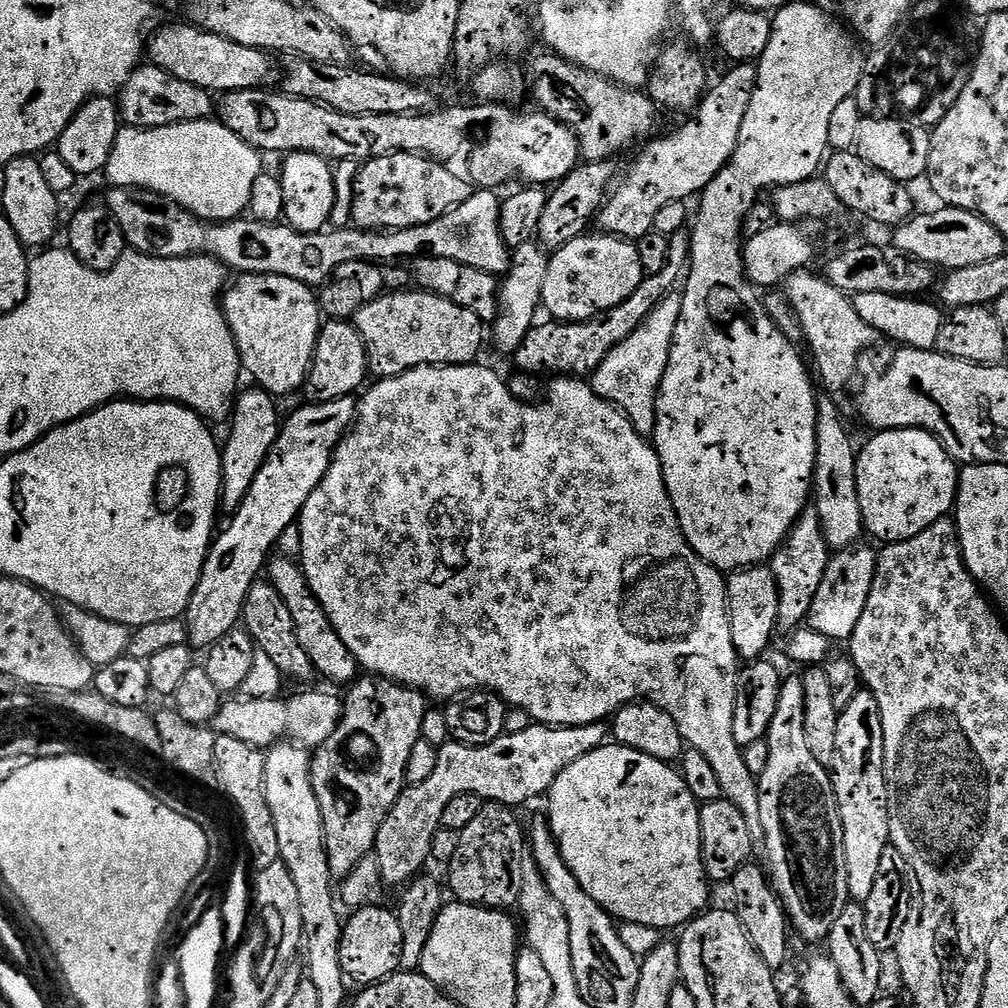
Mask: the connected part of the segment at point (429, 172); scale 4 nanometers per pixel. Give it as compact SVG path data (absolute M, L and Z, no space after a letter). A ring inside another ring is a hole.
M411 150L390 152L386 156L373 156L371 160L363 161L356 173L356 181L352 183L351 223L365 230L395 230L429 224L439 216L445 216L450 209L457 208L461 202L470 199L474 191L473 185L468 185L458 173L451 172L447 167L451 168L431 155Z

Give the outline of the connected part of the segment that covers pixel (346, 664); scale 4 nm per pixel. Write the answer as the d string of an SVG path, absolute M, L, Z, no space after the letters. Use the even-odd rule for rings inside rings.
M273 555L266 565L266 580L274 586L274 590L278 590L278 594L282 594L290 609L290 616L294 618L298 640L317 673L336 684L351 685L361 675L360 663L354 658L354 654L350 654L350 646L342 642L338 630L334 630L334 622L330 622L322 602L318 602L318 598L310 590L310 582L299 563L290 556Z

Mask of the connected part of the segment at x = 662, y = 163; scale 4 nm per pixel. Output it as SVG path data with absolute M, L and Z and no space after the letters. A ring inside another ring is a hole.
M740 62L732 68L720 81L713 83L700 101L700 107L687 117L688 120L673 136L665 140L652 138L648 144L632 160L628 168L628 177L611 189L604 205L598 213L599 231L609 236L618 236L621 240L640 240L647 232L654 229L654 218L658 218L662 206L670 206L675 200L691 201L697 194L703 192L714 177L732 160L734 150L738 146L738 134L742 134L742 122L746 119L746 110L750 110L750 98L754 98L756 89L757 65L752 62Z

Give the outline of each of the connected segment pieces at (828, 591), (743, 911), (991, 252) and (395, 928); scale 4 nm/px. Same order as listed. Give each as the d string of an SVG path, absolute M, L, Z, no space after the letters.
M860 547L837 551L829 559L826 575L818 586L818 594L814 594L814 602L810 602L807 627L818 630L818 634L826 634L829 642L851 641L854 626L858 626L858 618L862 618L862 610L866 610L866 598L870 598L870 590L874 586L877 549Z
M749 862L742 865L732 875L730 881L732 887L732 900L736 916L746 926L746 934L750 934L750 942L754 942L754 950L762 954L762 962L774 970L788 960L788 932L790 936L790 921L784 903L780 901L780 895L772 887L771 879L763 867L760 868L756 862Z
M947 206L937 209L937 212L924 212L921 216L920 213L913 215L911 220L899 225L895 229L894 247L937 270L982 266L982 262L990 262L990 258L998 258L1006 251L1002 234L978 214Z
M369 902L355 909L352 917L344 920L344 929L340 939L340 961L345 977L357 980L357 985L376 984L401 971L402 965L402 926L399 915L388 908L379 908L376 902Z

